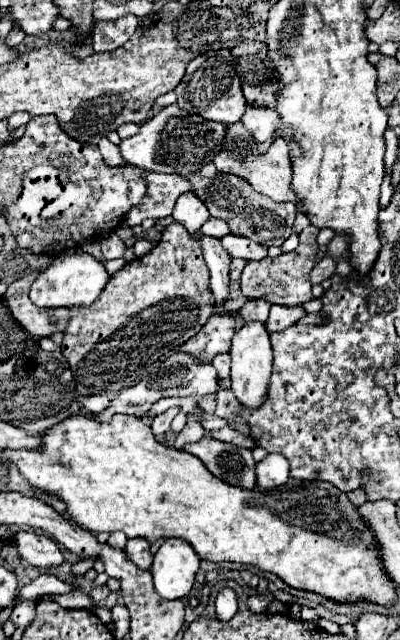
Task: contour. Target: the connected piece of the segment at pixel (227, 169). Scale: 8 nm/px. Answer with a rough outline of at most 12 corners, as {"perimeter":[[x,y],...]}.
{"perimeter":[[237,121],[213,159],[217,171],[243,177],[273,201],[291,191],[293,145],[277,139],[267,153]]}

